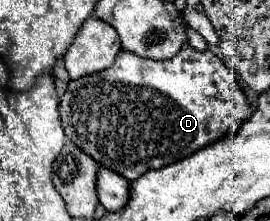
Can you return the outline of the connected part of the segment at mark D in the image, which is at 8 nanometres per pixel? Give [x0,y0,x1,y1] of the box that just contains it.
[58,43,252,181]

